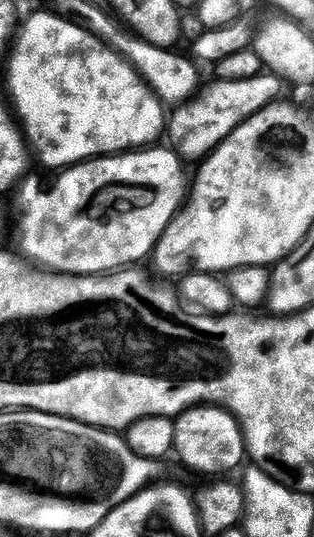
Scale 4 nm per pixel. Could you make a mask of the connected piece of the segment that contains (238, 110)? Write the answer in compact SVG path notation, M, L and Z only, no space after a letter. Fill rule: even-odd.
M258 73L248 78L217 80L214 85L209 87L208 93L203 97L202 101L194 99L181 104L171 114L170 119L176 122L176 125L168 125L168 133L184 135L184 139L188 139L190 143L198 141L198 144L201 144L201 147L196 150L198 156L200 158L207 156L217 148L219 142L232 133L235 127L242 125L252 115L260 112L263 107L273 104L279 98L277 96L282 91L282 85L284 86L283 80L273 73L264 74L266 75ZM200 115L204 119L204 129L200 129ZM192 121L194 121L194 125L192 125ZM192 127L196 127L194 133L192 133Z

